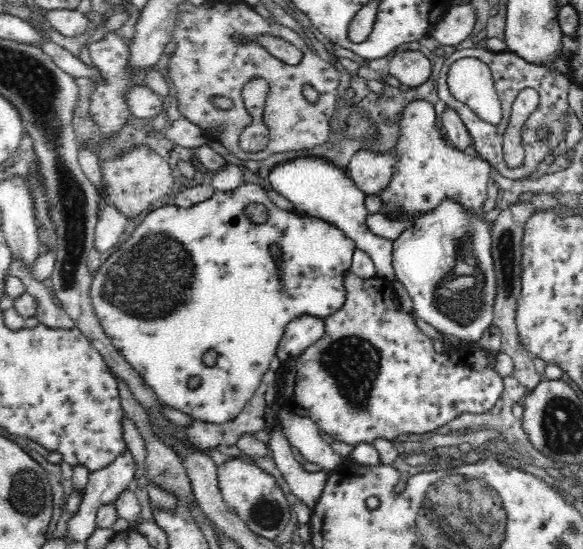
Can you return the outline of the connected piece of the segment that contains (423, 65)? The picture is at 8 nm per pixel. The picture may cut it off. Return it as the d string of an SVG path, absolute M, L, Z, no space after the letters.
M407 50L395 54L389 63L389 74L404 85L418 87L428 81L432 63L418 50Z

